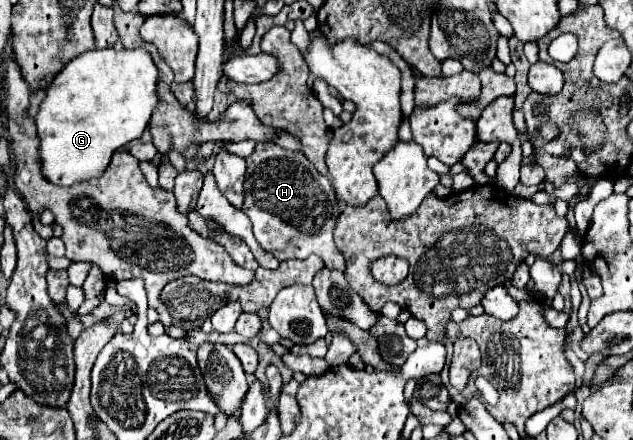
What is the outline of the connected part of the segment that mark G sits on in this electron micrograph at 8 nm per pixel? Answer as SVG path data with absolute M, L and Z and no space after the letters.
M92 49L78 57L74 57L52 81L48 87L46 99L40 105L40 113L36 117L36 127L40 135L40 159L42 173L48 181L56 185L72 185L78 181L88 181L92 177L100 177L104 167L110 163L114 151L122 149L126 143L138 139L152 111L158 105L158 67L152 61L152 55L146 49Z

